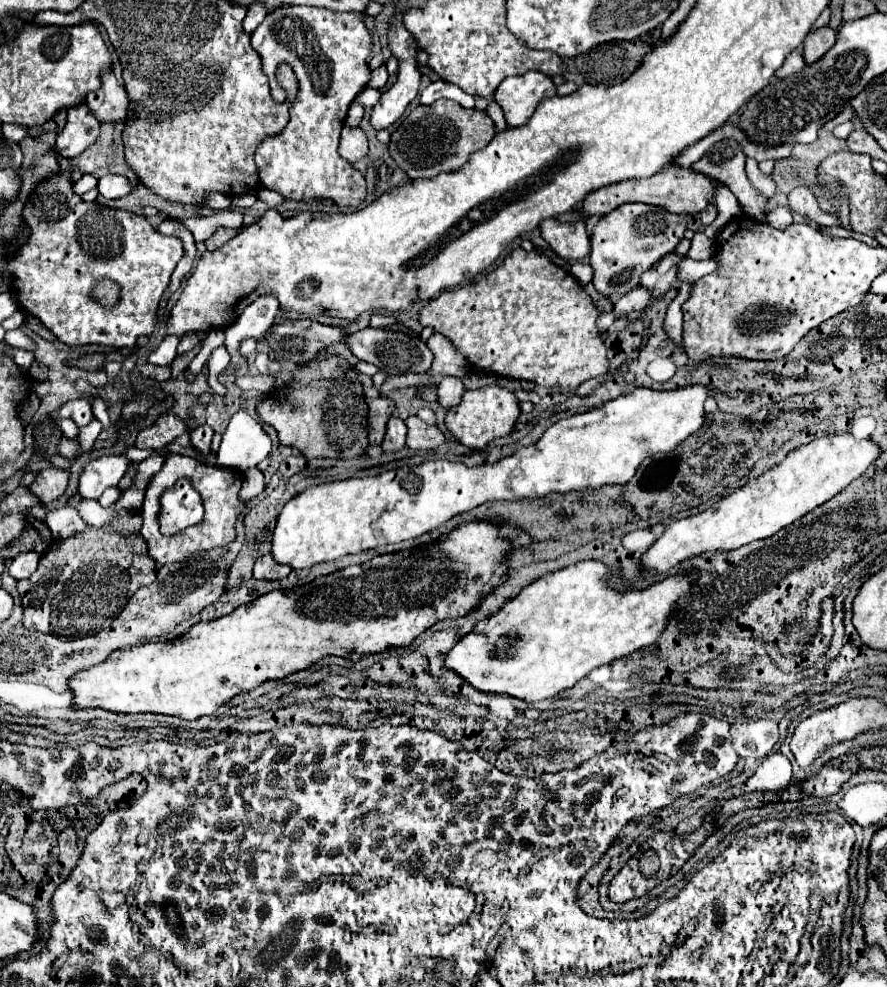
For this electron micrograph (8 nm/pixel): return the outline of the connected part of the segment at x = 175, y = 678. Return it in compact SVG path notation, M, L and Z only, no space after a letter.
M471 521L433 543L373 557L361 565L317 577L303 587L271 591L249 605L237 607L225 617L195 623L187 633L173 641L113 651L103 663L79 671L67 681L67 687L73 693L71 707L99 707L113 713L161 713L191 721L213 715L217 707L229 703L229 699L239 693L249 693L265 681L281 681L291 673L309 669L329 655L355 663L365 655L409 647L415 637L437 621L465 617L475 611L481 599L501 587L509 577L507 555L513 549L529 545L531 537L519 533L513 525L507 525L507 521Z

